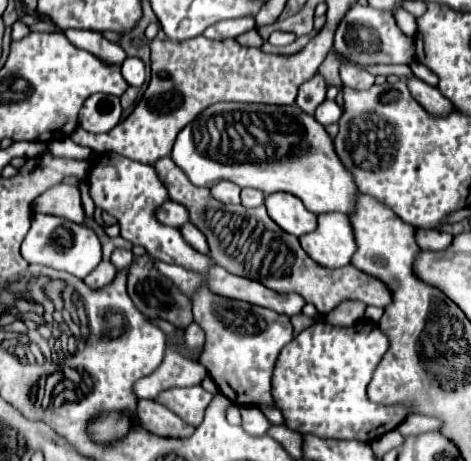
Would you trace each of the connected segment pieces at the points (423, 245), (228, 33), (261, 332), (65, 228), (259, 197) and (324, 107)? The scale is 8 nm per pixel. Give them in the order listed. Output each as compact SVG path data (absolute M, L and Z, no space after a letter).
M417 228L417 246L421 250L445 250L451 242L453 242L453 236L447 232Z
M233 18L233 20L221 20L207 28L205 36L211 40L223 40L223 38L237 38L239 34L255 28L255 18Z
M197 288L197 292L193 292L193 316L205 332L205 346L199 362L207 368L221 394L225 394L239 406L271 406L273 396L269 380L273 374L273 366L281 348L293 338L289 316L255 304L245 304L241 300L217 296L209 292L209 288Z
M35 214L31 220L31 230L21 244L21 254L27 262L49 266L83 278L101 262L101 244L97 234L85 224L75 224L49 214Z
M243 188L241 190L241 204L245 208L257 208L261 206L265 200L265 194L261 190L255 190L255 188Z
M323 100L323 104L319 104L317 110L315 110L315 120L319 124L323 124L323 126L333 124L339 118L341 118L341 108L339 108L339 104L335 100Z

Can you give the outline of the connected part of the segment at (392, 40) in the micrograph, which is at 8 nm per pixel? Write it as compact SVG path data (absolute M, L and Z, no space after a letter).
M355 4L341 20L335 32L335 52L355 66L373 64L411 64L415 62L415 44L395 24L391 10L375 10L371 6Z

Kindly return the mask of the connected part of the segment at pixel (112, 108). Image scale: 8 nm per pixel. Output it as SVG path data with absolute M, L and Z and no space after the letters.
M109 94L89 96L79 112L81 128L87 132L93 132L93 134L109 132L113 126L117 126L119 118L121 118L119 98L109 96Z

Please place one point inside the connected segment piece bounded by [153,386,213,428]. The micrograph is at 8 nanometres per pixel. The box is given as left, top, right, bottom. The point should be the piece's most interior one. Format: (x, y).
(190, 403)

